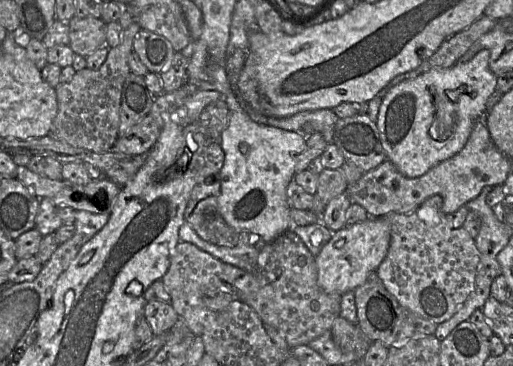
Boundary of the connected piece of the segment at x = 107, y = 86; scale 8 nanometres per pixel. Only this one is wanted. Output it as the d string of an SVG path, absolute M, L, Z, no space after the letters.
M133 22L122 32L121 43L109 49L108 56L102 66L93 70L88 67L76 72L69 82L61 82L56 88L58 112L50 129L54 138L64 141L71 146L87 149L96 153L103 153L113 149L119 138L120 105L123 84L131 72L129 57L133 52L133 40L142 28Z

